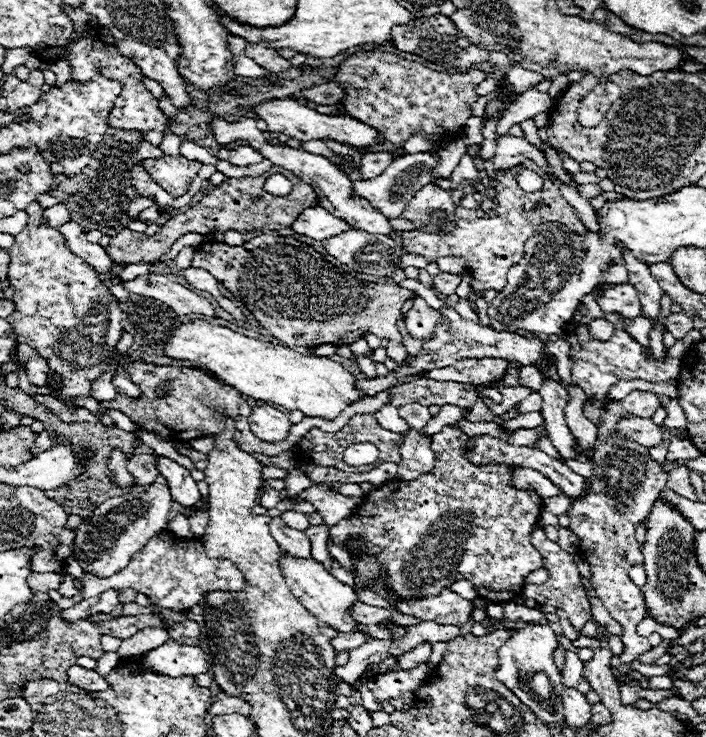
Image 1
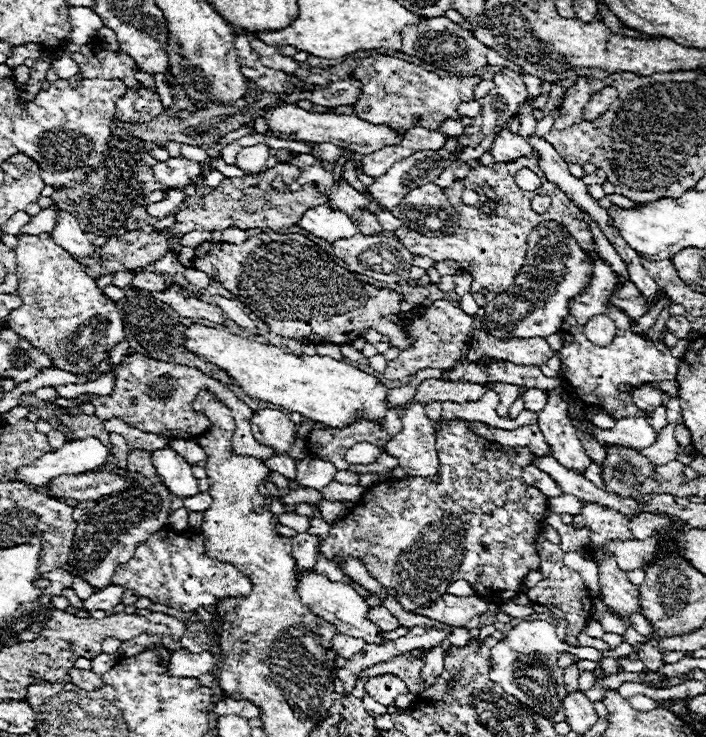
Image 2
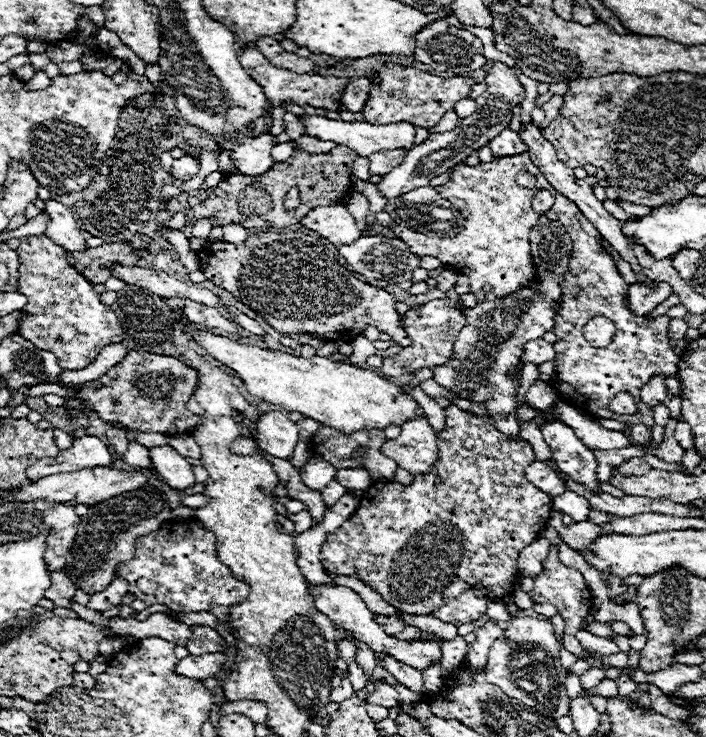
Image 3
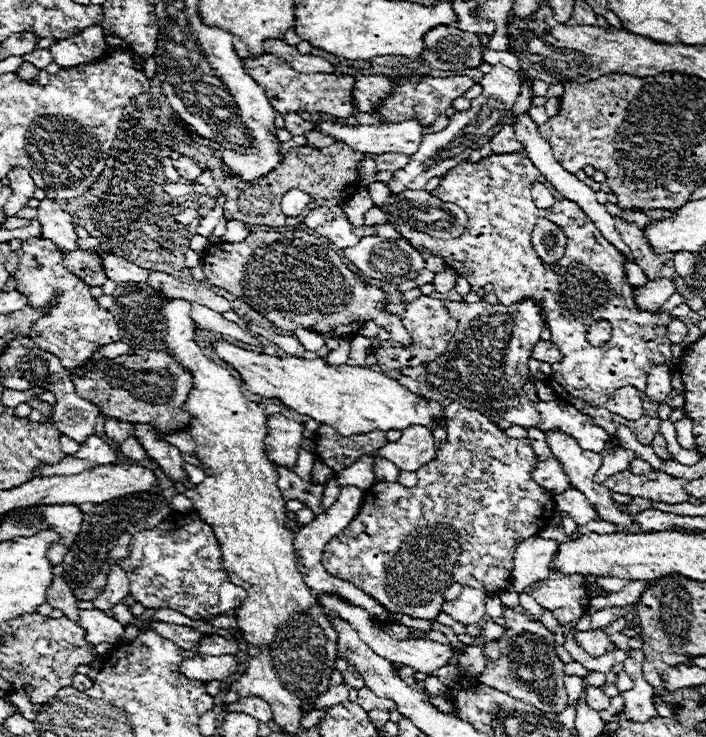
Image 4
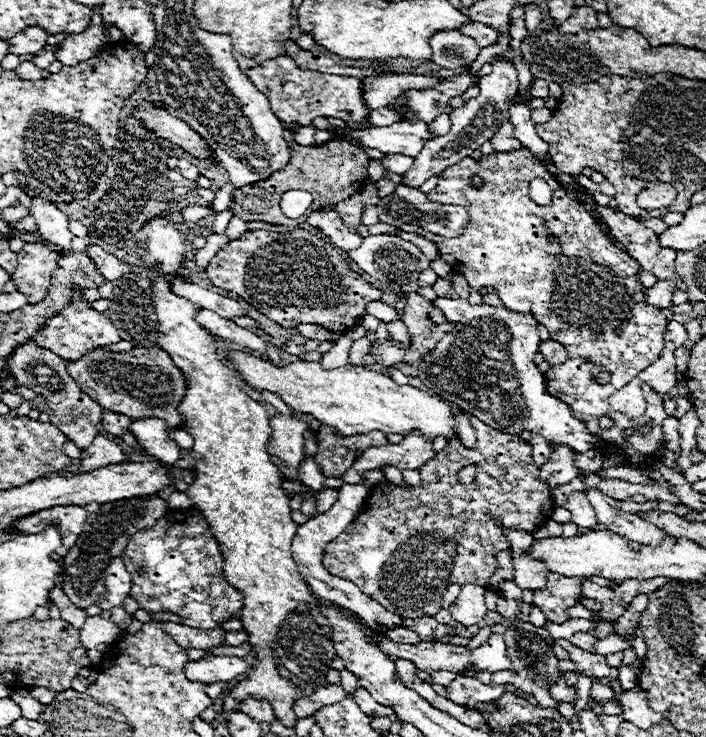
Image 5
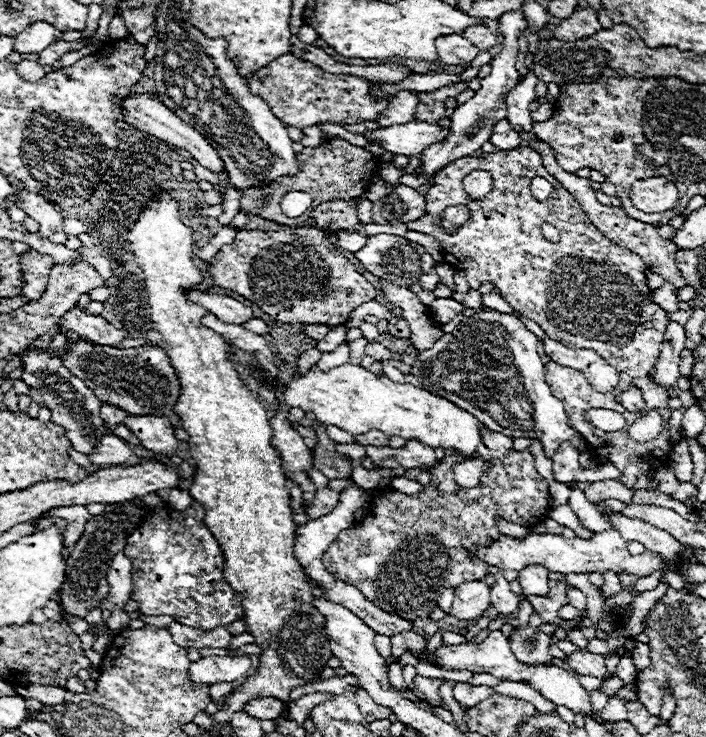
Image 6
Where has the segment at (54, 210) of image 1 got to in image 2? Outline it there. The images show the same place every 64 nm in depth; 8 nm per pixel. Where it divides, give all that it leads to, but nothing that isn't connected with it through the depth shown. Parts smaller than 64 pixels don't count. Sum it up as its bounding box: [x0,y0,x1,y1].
[18,208,56,234]

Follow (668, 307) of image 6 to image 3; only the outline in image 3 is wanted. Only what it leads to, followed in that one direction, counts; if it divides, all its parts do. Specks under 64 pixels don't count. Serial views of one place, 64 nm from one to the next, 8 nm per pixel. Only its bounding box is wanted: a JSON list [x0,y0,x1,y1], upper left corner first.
[628,282,672,316]

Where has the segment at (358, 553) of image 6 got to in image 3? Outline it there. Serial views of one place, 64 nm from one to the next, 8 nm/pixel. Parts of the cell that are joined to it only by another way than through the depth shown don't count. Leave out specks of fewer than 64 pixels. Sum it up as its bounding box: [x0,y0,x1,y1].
[320,406,552,616]

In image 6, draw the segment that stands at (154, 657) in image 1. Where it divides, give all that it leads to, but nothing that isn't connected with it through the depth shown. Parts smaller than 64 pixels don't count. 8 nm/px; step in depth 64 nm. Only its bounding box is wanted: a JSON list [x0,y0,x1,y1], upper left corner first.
[190,656,252,684]

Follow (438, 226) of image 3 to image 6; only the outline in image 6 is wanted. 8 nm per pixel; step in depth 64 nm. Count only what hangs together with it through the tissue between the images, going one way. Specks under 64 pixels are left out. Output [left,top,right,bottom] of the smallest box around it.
[372,184,470,230]

